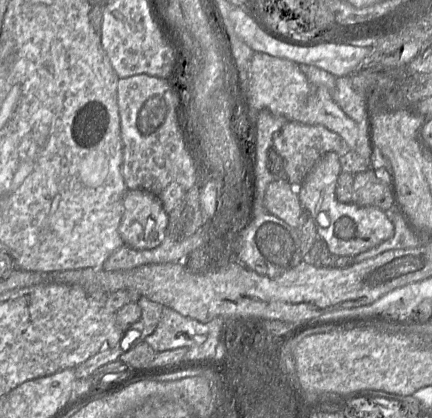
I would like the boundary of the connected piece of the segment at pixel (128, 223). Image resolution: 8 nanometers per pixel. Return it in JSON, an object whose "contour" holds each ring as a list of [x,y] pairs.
{"contour":[[[128,189],[123,205],[119,234],[124,244],[139,250],[158,247],[166,236],[169,222],[161,200],[149,191]]]}

